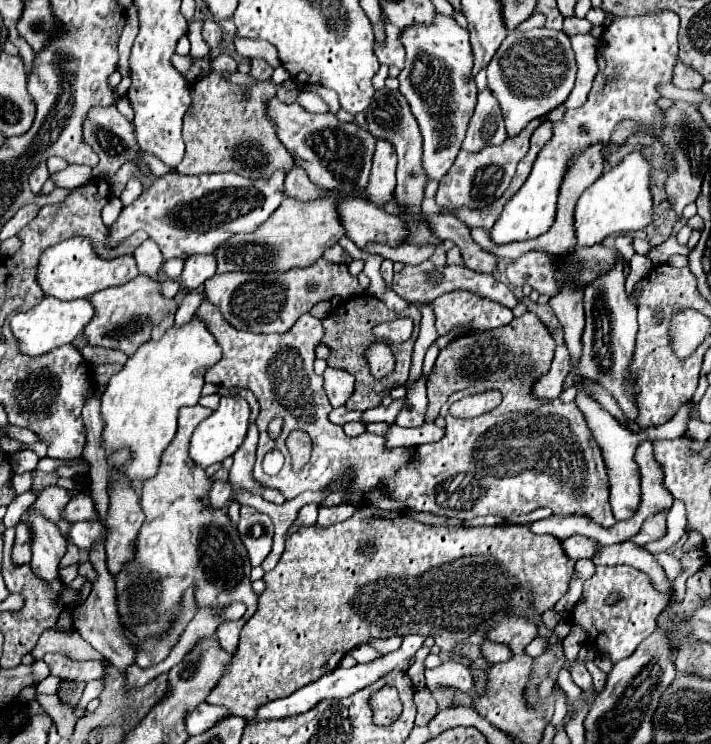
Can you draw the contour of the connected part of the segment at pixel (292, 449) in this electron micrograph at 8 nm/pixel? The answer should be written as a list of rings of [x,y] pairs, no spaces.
[[[301,430],[290,433],[286,446],[292,456],[293,469],[301,469],[310,459],[312,442],[308,434]]]

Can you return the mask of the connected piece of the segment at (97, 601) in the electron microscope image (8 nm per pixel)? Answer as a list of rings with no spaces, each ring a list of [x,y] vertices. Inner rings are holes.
[[[104,542],[100,544],[94,544],[90,548],[90,562],[94,564],[96,572],[98,572],[98,580],[96,584],[92,586],[92,592],[90,596],[74,610],[74,628],[82,634],[82,638],[86,642],[90,642],[100,654],[104,654],[104,658],[108,662],[112,662],[118,672],[124,672],[126,666],[132,666],[134,664],[134,652],[136,652],[136,646],[126,638],[124,630],[122,630],[122,624],[118,620],[118,614],[116,614],[116,592],[114,592],[114,578],[106,566],[106,552],[104,552]]]

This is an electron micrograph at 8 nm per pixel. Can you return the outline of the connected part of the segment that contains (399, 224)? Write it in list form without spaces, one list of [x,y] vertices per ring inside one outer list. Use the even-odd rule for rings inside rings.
[[[346,198],[340,202],[338,210],[342,214],[342,224],[346,226],[346,236],[358,248],[366,248],[374,242],[396,248],[402,246],[406,234],[410,234],[402,218],[378,210],[378,206],[370,206],[366,200]]]

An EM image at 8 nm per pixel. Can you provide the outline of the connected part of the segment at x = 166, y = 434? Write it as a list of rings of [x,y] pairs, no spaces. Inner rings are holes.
[[[190,320],[182,328],[170,328],[158,342],[148,340],[138,348],[134,356],[128,358],[124,368],[114,374],[106,386],[106,392],[102,394],[102,420],[104,420],[104,430],[102,430],[102,448],[106,452],[118,452],[122,448],[130,450],[130,462],[124,466],[124,476],[138,484],[148,478],[154,478],[160,466],[160,458],[168,444],[174,440],[176,434],[176,418],[178,410],[182,406],[196,406],[200,400],[200,390],[204,386],[204,372],[218,362],[222,356],[220,346],[216,344],[214,336],[206,330],[204,322]]]

